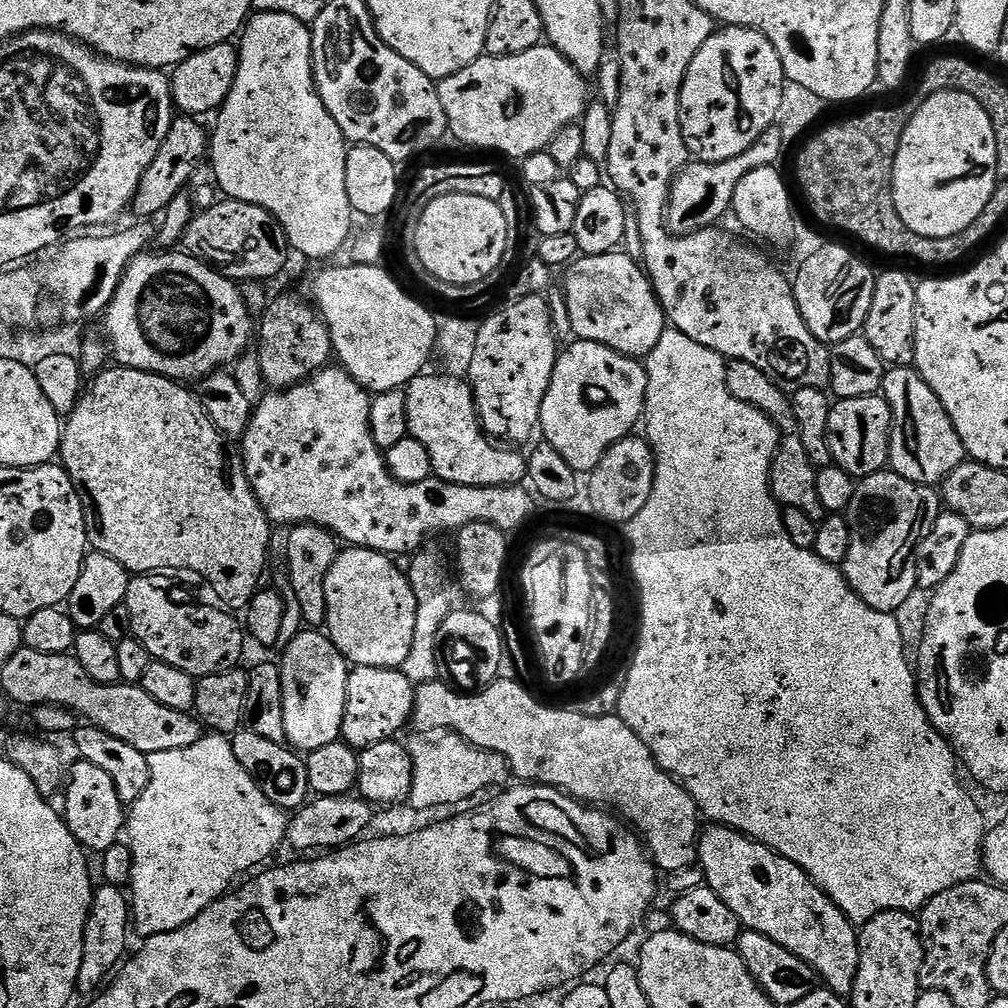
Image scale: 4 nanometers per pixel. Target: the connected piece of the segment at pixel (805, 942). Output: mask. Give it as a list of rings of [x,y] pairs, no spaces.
[[[708,826],[700,833],[700,847],[698,849],[698,868],[704,871],[707,887],[714,890],[714,894],[718,894],[718,898],[722,898],[722,902],[726,902],[726,906],[730,906],[730,910],[734,910],[734,914],[740,919],[741,925],[745,929],[762,934],[766,938],[770,938],[774,942],[778,942],[778,946],[782,946],[786,950],[790,950],[790,954],[794,954],[798,958],[802,958],[802,962],[806,962],[815,972],[818,973],[821,981],[825,980],[827,991],[835,992],[841,998],[848,998],[852,995],[852,988],[856,985],[856,975],[860,969],[860,941],[858,939],[857,929],[854,927],[848,915],[845,914],[840,907],[833,902],[828,895],[820,889],[809,876],[802,871],[794,862],[790,862],[785,856],[780,856],[777,852],[772,851],[765,844],[759,844],[757,840],[751,840],[748,836],[743,836],[740,832],[736,832],[733,828],[723,826]]]

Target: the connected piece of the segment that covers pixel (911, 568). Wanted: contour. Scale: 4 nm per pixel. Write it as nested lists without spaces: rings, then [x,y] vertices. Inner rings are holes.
[[[891,470],[875,472],[857,483],[852,505],[846,513],[850,530],[850,550],[844,559],[842,571],[848,585],[855,590],[858,598],[862,598],[862,602],[866,602],[866,606],[879,612],[896,614],[911,598],[912,592],[917,591],[915,554],[928,529],[940,517],[942,511],[941,497],[932,492],[935,491],[931,487],[910,482]]]

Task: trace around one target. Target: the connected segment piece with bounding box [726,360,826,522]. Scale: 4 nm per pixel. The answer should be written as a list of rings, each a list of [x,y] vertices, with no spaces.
[[[741,360],[727,361],[728,369],[726,370],[726,386],[734,398],[762,410],[785,435],[780,441],[780,451],[776,453],[776,460],[772,463],[772,496],[776,503],[784,508],[793,508],[802,510],[806,518],[817,522],[825,519],[826,513],[822,506],[822,501],[818,499],[818,482],[816,481],[817,469],[810,462],[806,454],[806,446],[802,446],[798,433],[798,422],[794,418],[794,410],[789,393],[785,389],[779,388],[774,381],[766,378],[762,370],[757,370],[750,366],[750,362]]]

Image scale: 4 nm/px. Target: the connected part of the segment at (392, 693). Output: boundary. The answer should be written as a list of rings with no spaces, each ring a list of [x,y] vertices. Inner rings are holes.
[[[356,666],[349,671],[348,685],[346,686],[346,710],[342,718],[340,731],[343,743],[351,748],[363,750],[374,746],[383,740],[399,737],[404,727],[409,727],[412,711],[416,705],[417,685],[412,684],[406,673],[395,668],[375,668],[374,666]]]

